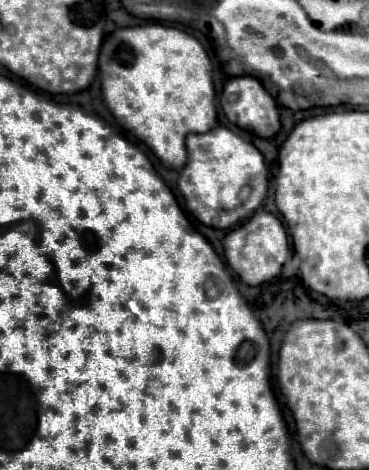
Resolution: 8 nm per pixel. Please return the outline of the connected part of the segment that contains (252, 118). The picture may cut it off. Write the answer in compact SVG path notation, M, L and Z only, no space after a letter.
M255 77L229 79L219 103L231 123L241 129L251 129L259 137L269 139L281 127L275 99Z

